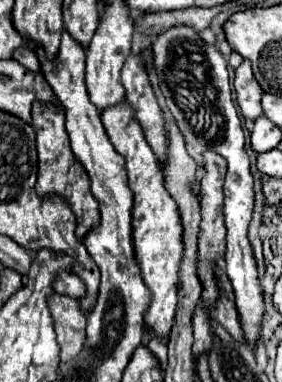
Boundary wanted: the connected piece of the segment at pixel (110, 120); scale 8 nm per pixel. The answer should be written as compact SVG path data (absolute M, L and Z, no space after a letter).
M122 101L120 105L114 105L112 109L106 109L106 113L102 113L102 123L114 149L126 161L124 167L128 175L128 187L134 193L132 245L142 281L152 293L150 305L144 313L144 331L152 339L162 339L164 343L168 343L176 311L176 265L180 265L182 257L182 225L178 207L176 203L172 203L172 197L164 187L164 177L162 171L158 169L158 161L150 145L144 141L140 125L130 113L132 109L128 107L126 101Z

